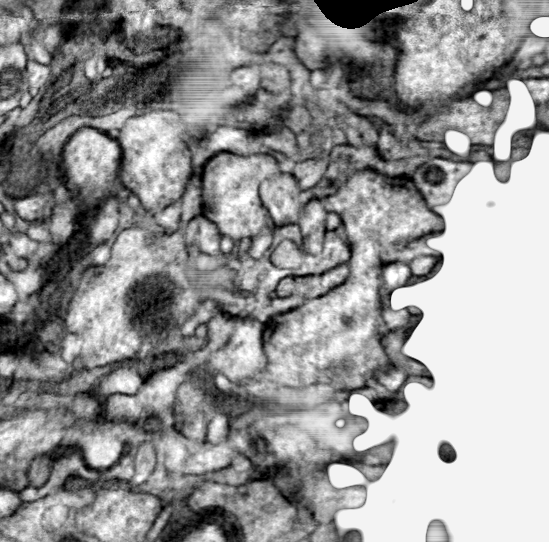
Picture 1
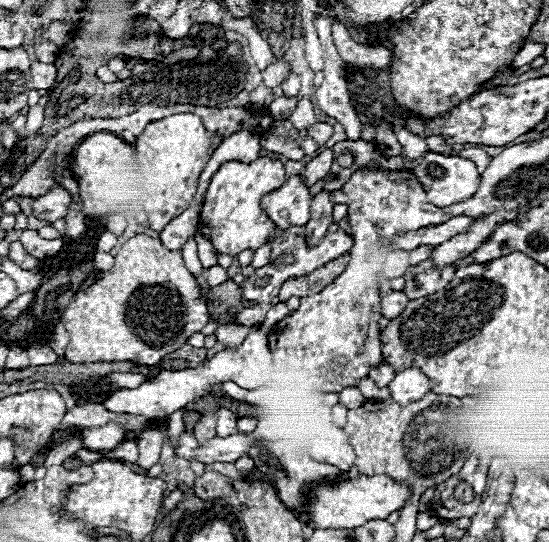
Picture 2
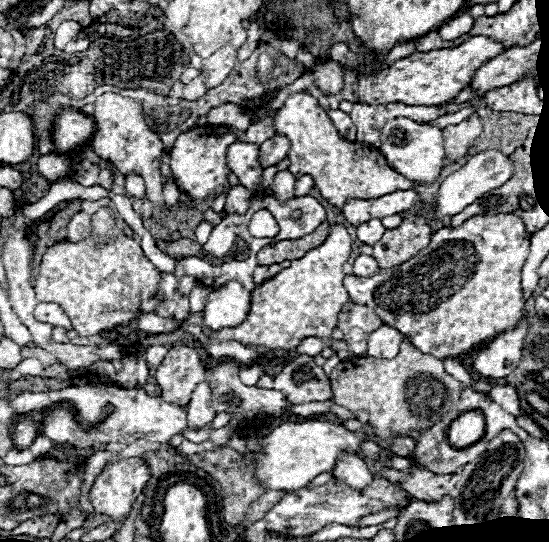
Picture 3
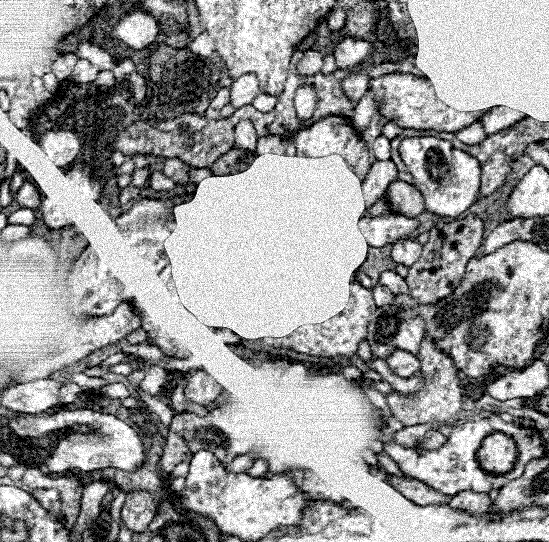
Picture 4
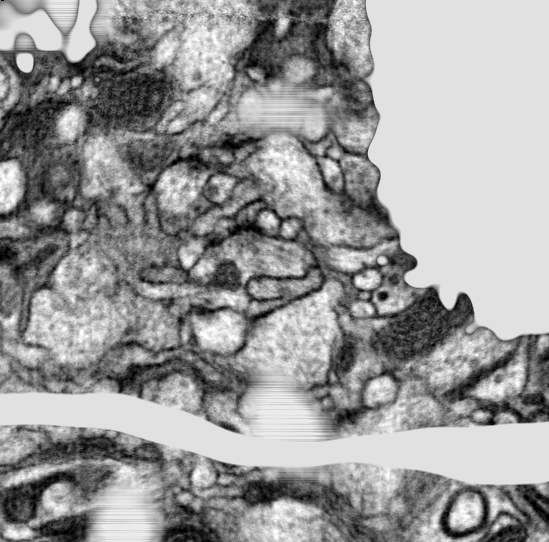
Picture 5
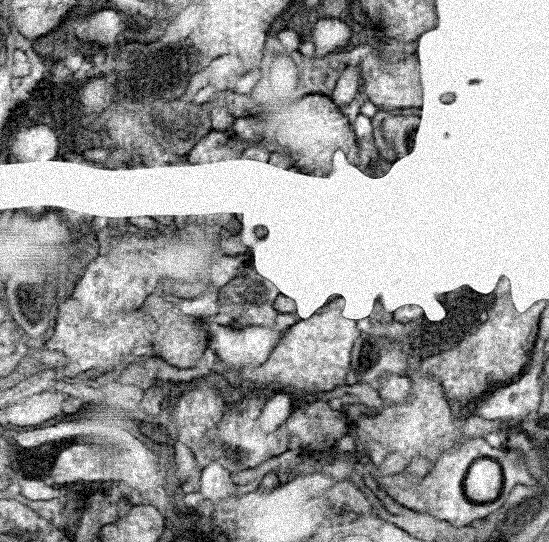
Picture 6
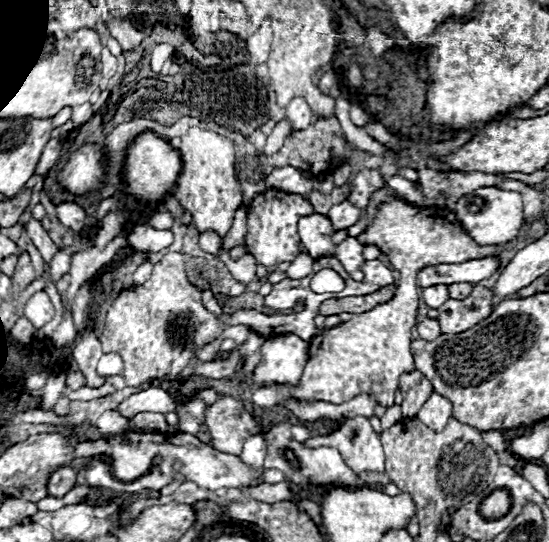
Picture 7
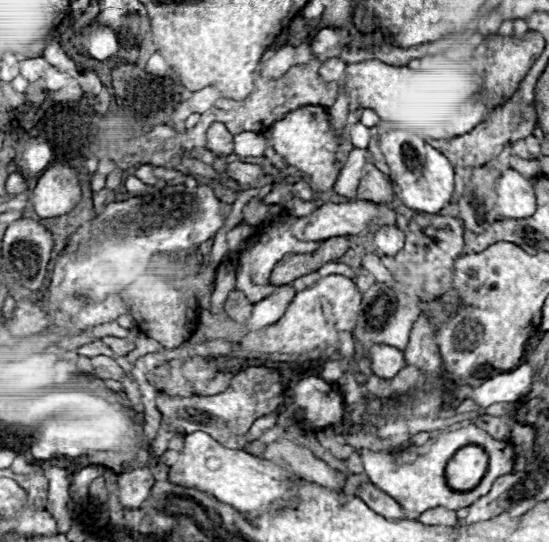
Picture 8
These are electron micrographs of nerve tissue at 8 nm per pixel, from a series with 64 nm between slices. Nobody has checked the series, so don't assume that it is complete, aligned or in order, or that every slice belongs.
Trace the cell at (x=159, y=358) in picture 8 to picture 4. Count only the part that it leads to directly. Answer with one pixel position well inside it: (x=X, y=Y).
(x=155, y=379)

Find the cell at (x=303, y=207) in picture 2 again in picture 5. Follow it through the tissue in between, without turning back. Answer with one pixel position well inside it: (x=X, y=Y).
(x=220, y=187)

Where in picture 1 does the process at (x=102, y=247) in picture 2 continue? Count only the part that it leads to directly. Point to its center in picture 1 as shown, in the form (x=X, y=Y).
(x=102, y=228)

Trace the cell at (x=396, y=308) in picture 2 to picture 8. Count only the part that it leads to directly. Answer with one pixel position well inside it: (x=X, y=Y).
(x=374, y=264)

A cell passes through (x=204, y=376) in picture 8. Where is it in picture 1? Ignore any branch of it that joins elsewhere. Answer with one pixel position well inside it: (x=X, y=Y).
(x=198, y=409)

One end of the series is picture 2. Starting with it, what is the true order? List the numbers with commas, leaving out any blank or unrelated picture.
2, 1, 7, 3, 5, 6, 4, 8

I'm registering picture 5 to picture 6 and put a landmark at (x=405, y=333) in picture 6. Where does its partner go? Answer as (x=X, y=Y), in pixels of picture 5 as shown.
(x=389, y=328)

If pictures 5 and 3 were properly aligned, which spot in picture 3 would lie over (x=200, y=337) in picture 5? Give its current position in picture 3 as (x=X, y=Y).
(x=209, y=309)

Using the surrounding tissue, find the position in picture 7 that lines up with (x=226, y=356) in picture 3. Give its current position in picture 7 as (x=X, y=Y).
(x=281, y=404)

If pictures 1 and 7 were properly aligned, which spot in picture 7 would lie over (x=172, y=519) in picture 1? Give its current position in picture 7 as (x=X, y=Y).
(x=205, y=529)

